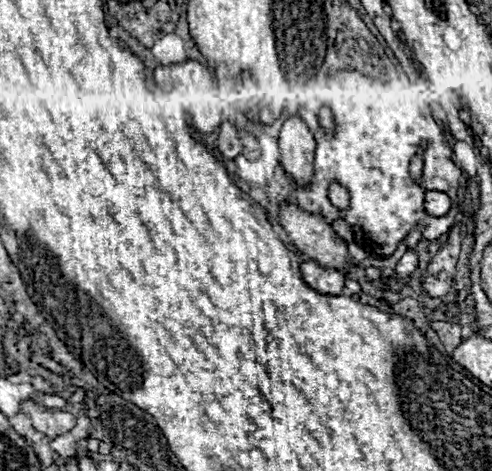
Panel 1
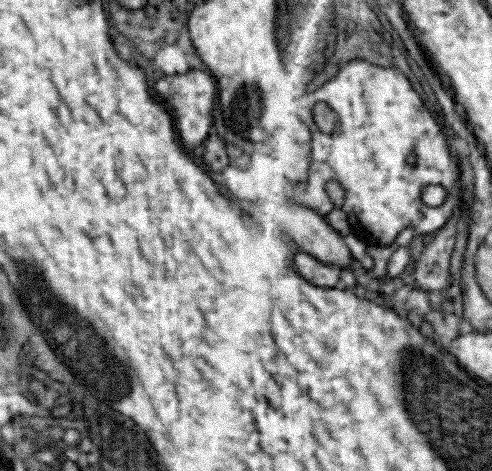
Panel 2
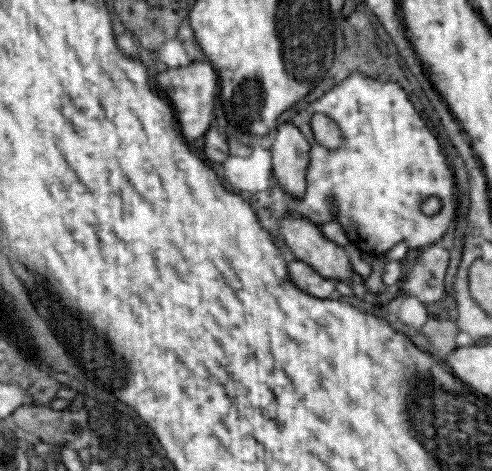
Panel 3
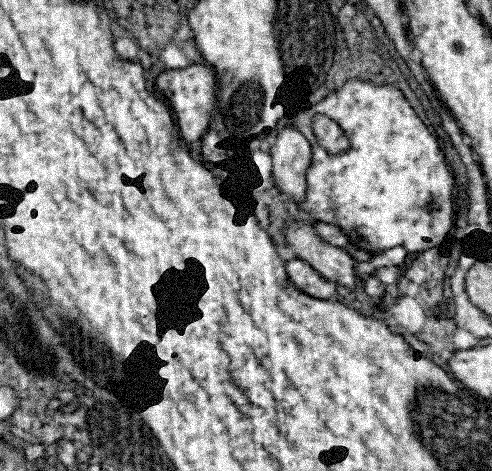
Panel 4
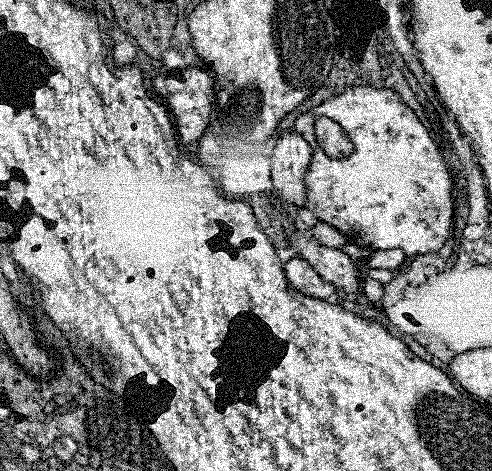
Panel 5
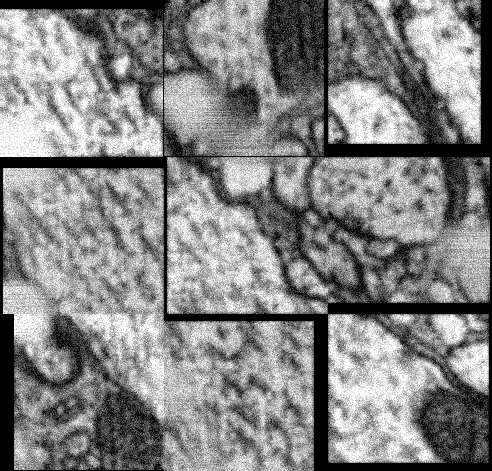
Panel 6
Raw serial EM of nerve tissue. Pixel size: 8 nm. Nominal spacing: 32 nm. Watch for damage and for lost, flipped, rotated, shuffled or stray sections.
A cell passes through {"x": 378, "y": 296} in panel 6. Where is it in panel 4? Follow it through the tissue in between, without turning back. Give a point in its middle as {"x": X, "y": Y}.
{"x": 375, "y": 288}

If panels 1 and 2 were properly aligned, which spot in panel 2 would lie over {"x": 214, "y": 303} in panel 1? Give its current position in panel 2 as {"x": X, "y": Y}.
{"x": 204, "y": 314}

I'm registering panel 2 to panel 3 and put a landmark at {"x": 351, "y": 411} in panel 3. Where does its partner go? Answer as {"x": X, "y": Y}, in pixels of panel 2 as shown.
{"x": 354, "y": 401}

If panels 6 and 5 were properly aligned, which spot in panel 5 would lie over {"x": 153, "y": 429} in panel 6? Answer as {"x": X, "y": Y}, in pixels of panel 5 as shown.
{"x": 139, "y": 430}

